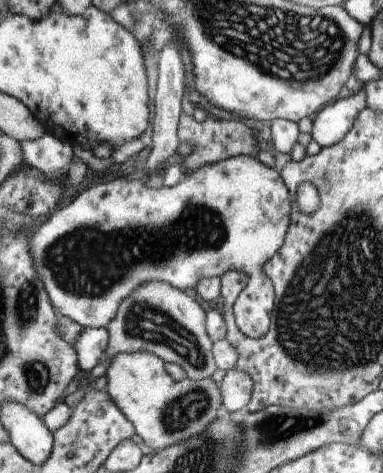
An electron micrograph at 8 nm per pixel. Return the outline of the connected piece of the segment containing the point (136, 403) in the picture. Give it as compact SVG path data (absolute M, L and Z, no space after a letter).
M146 350L112 356L103 376L106 378L104 391L112 403L124 414L136 435L144 441L145 445L155 451L200 434L204 428L207 428L208 423L217 417L216 409L220 407L218 385L210 378L189 380L186 377L182 381L174 381L167 374L164 362Z

